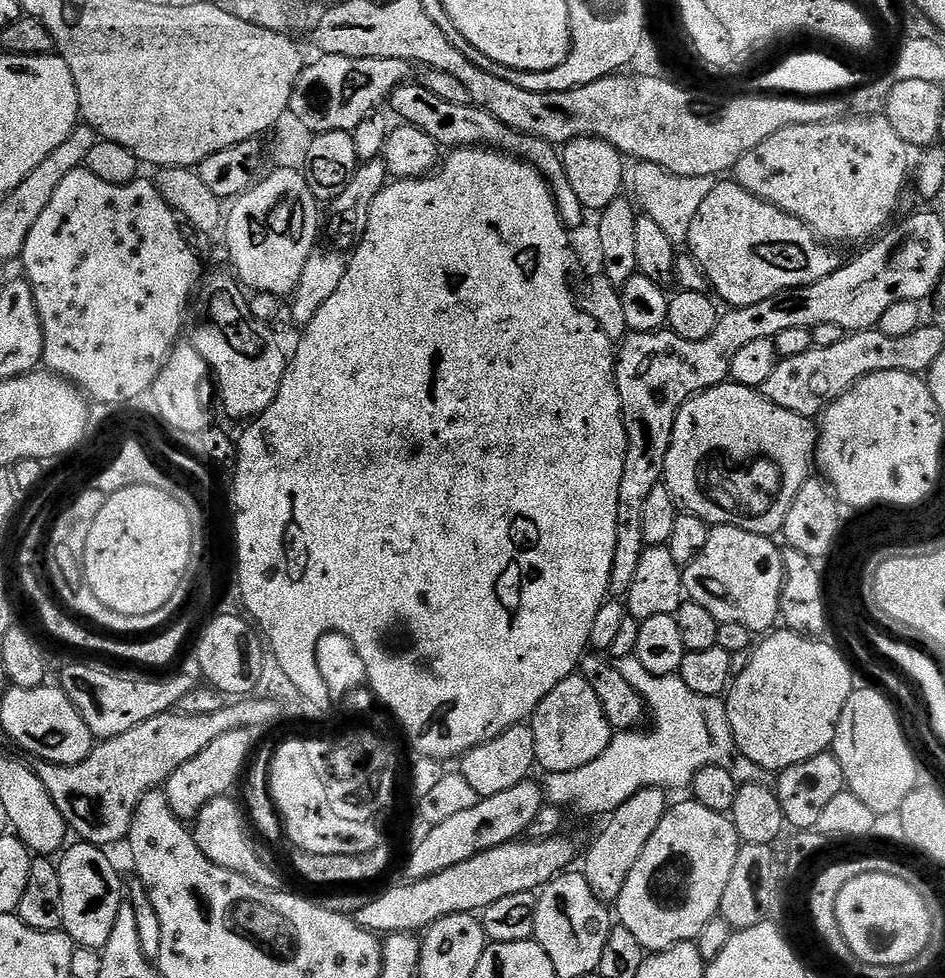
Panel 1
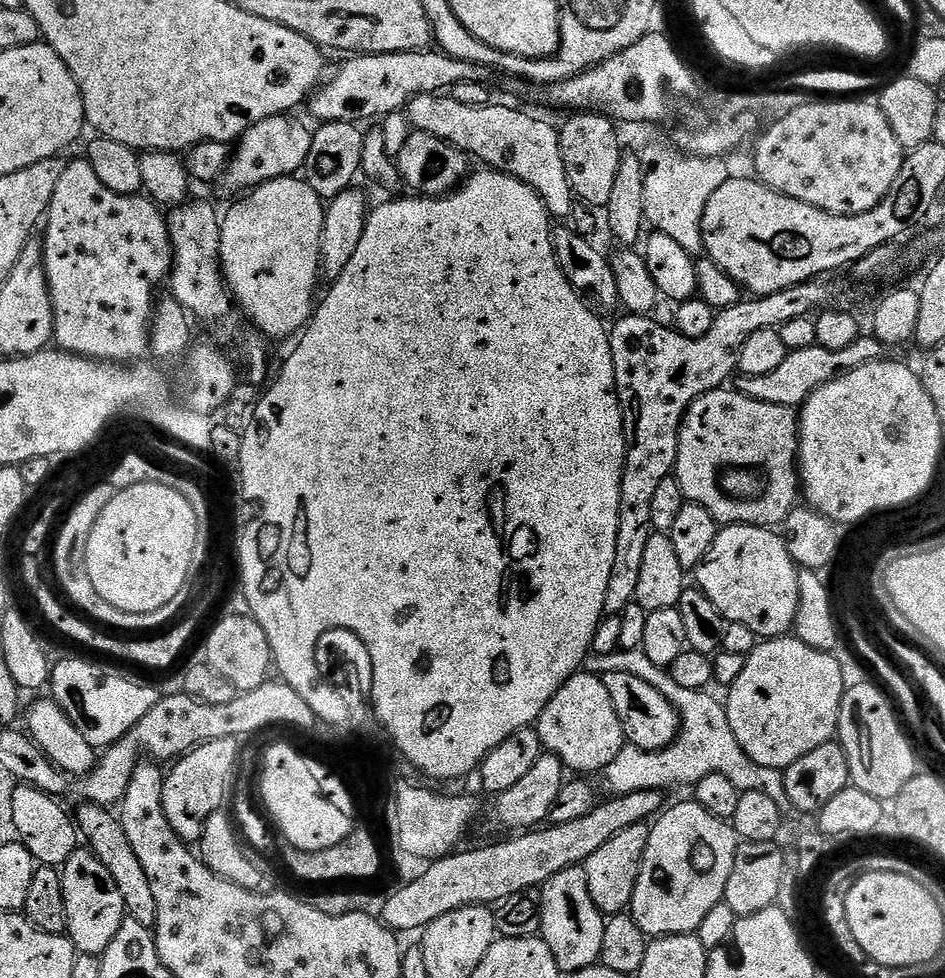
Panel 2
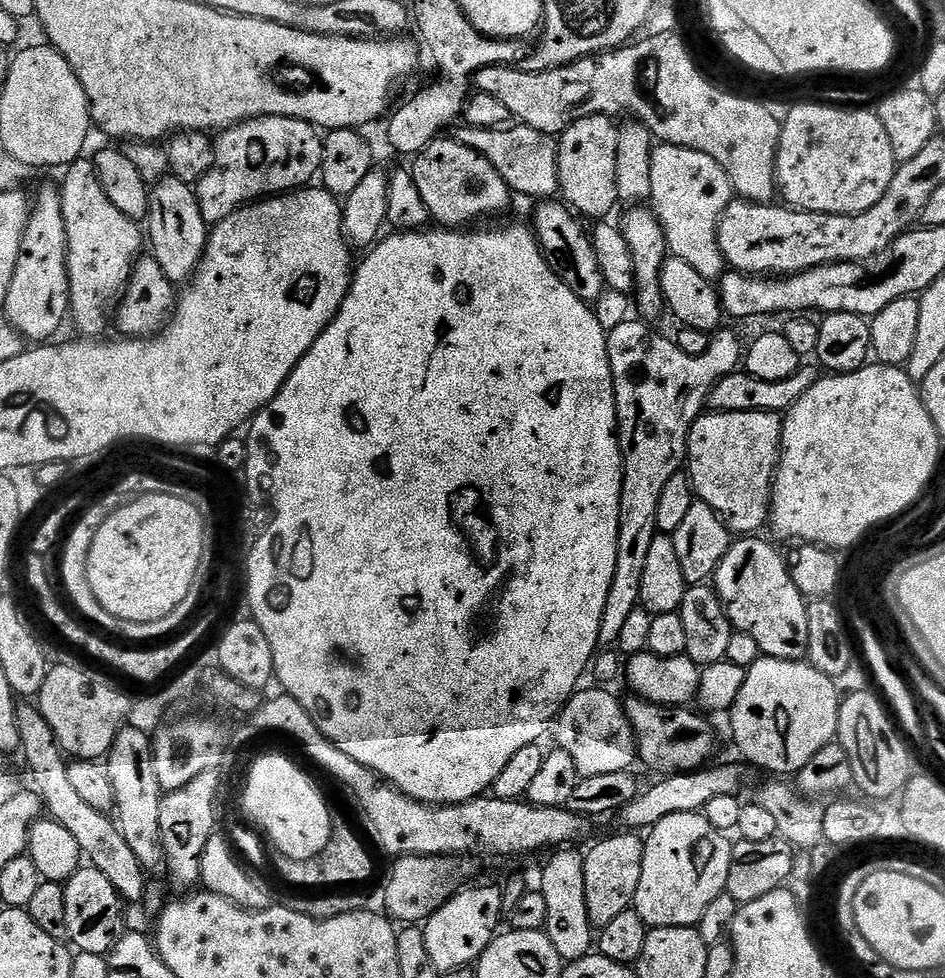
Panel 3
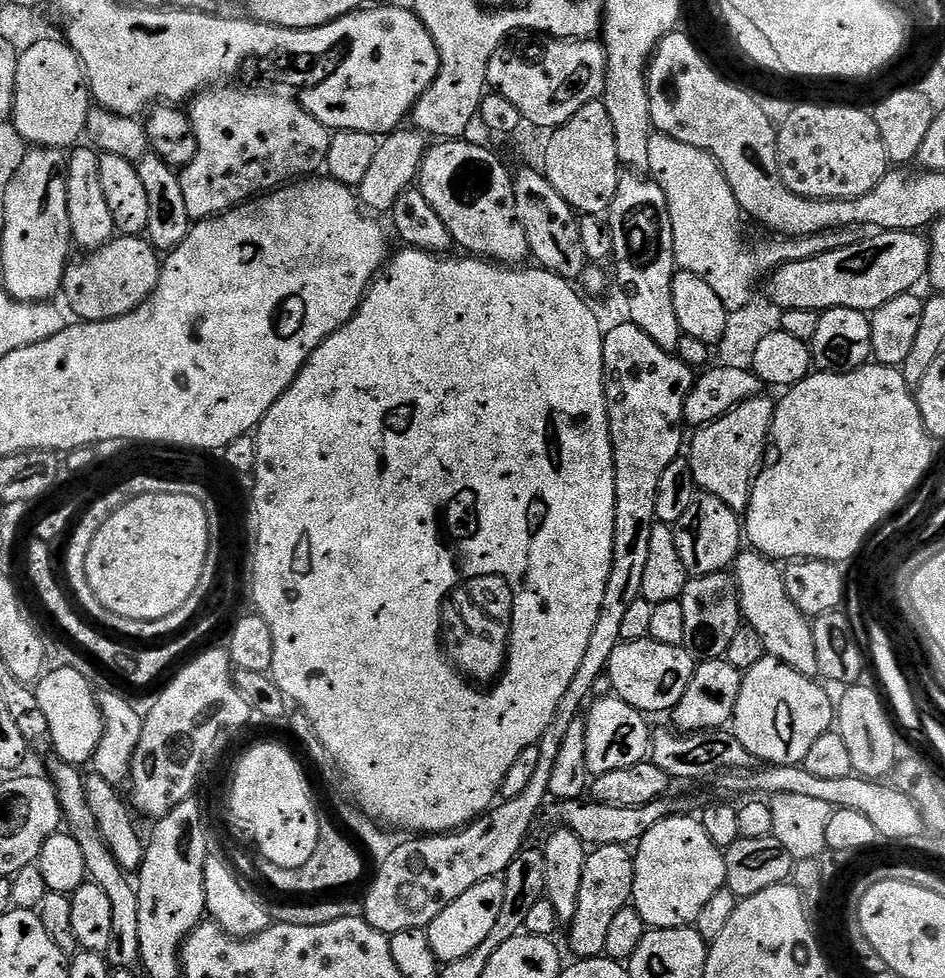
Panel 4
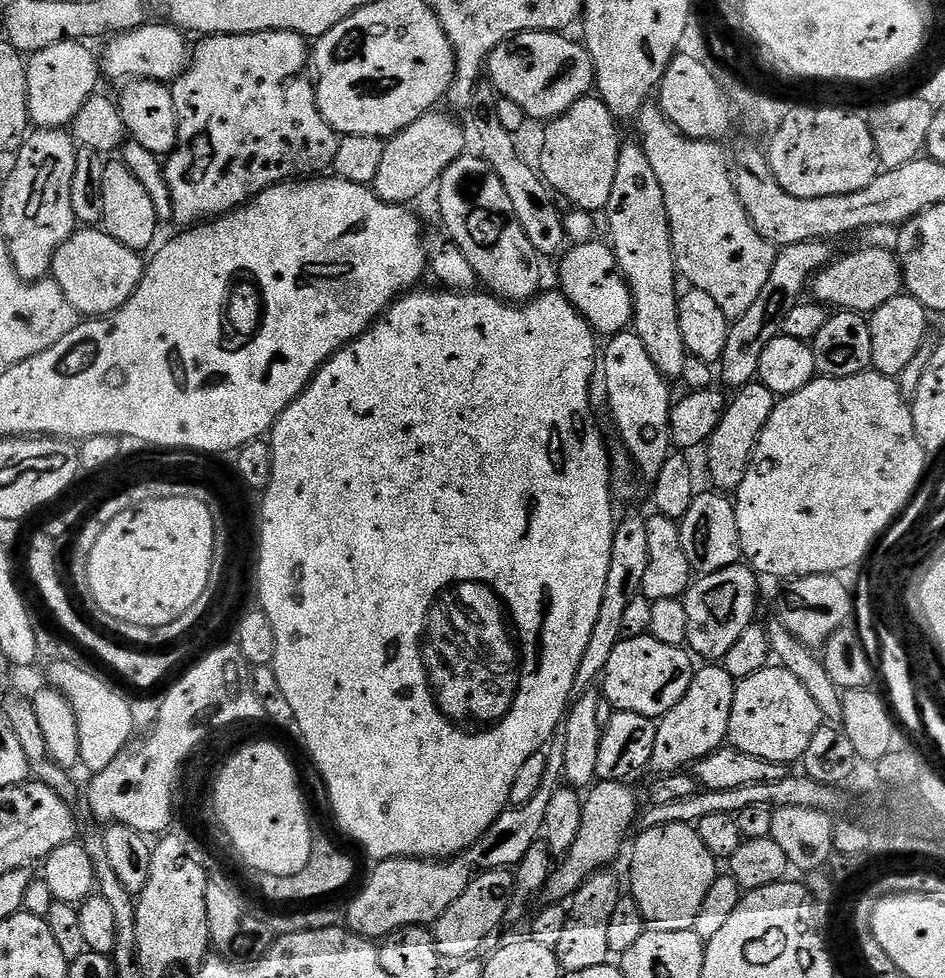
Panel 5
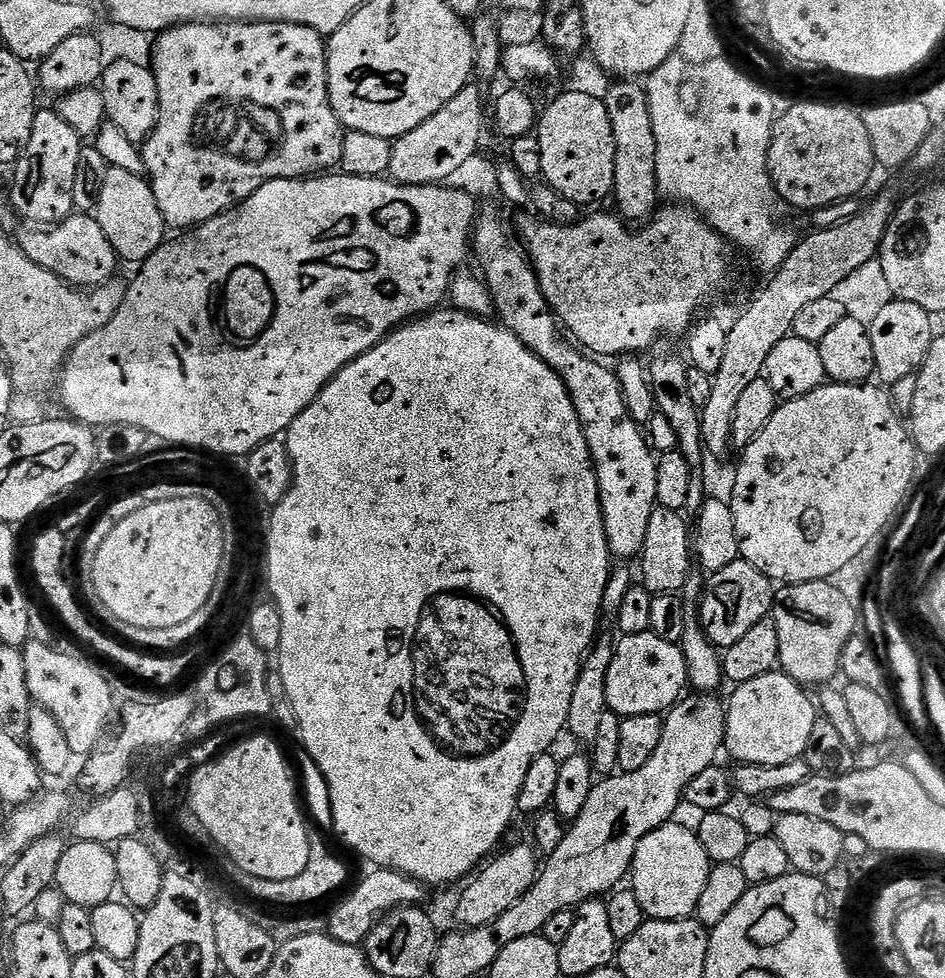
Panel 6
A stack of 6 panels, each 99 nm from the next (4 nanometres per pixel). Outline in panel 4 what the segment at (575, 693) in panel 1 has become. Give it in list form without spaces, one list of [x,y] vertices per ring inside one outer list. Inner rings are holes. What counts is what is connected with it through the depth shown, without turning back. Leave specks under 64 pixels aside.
[[[614,694],[593,699],[584,720],[586,726],[586,766],[589,773],[593,777],[597,777],[610,770],[626,770],[626,766],[641,764],[643,760],[649,759],[653,729],[648,728],[648,720],[649,717],[645,713],[639,712],[634,706],[630,706],[626,702],[622,702]]]

